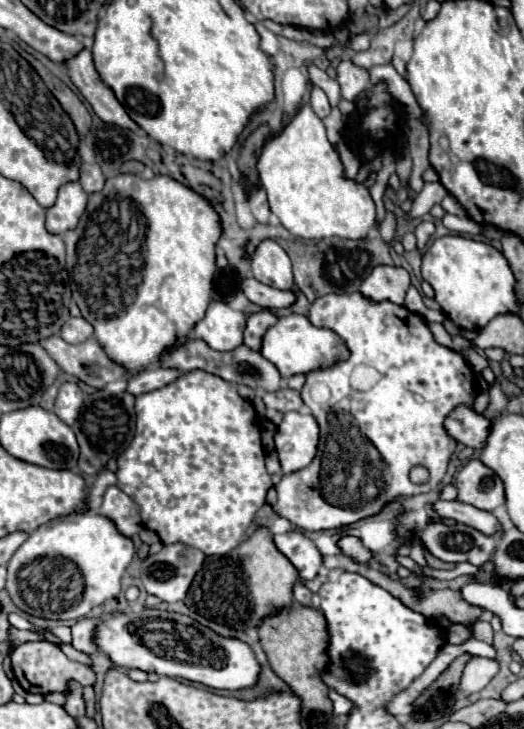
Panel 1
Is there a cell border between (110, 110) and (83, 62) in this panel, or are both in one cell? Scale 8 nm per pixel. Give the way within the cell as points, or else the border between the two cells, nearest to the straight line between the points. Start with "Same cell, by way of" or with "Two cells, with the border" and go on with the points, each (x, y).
Same cell, by way of (97, 87)

